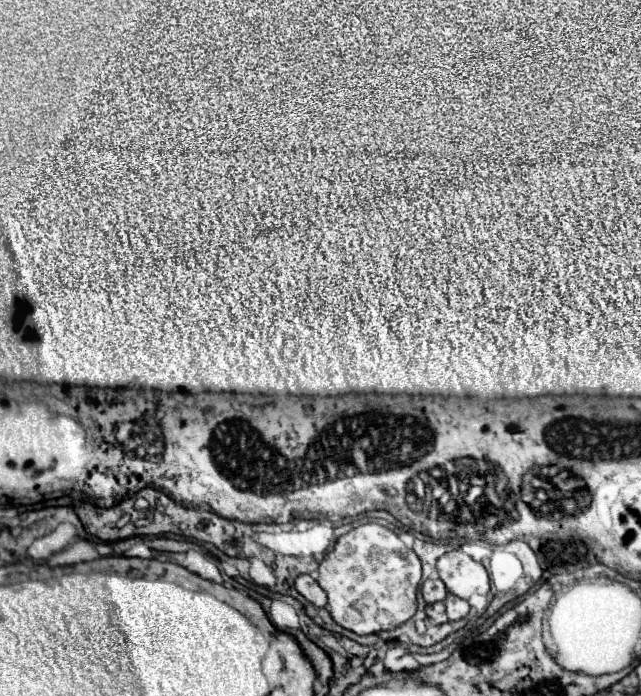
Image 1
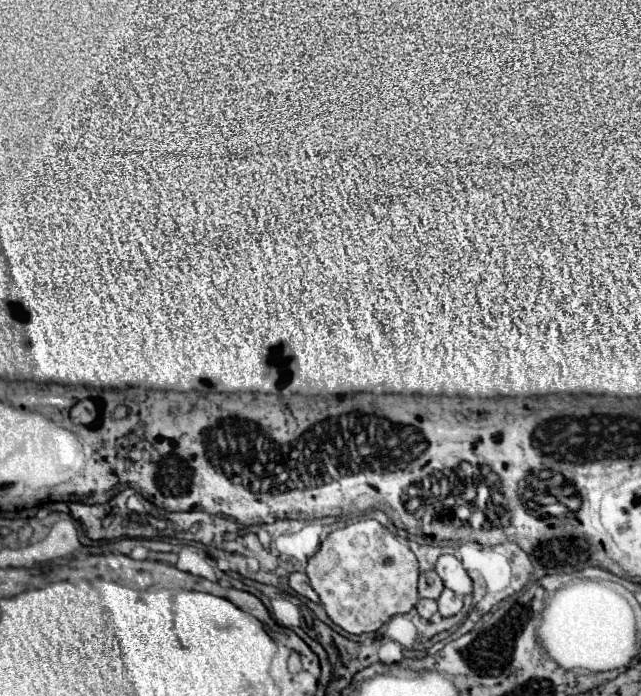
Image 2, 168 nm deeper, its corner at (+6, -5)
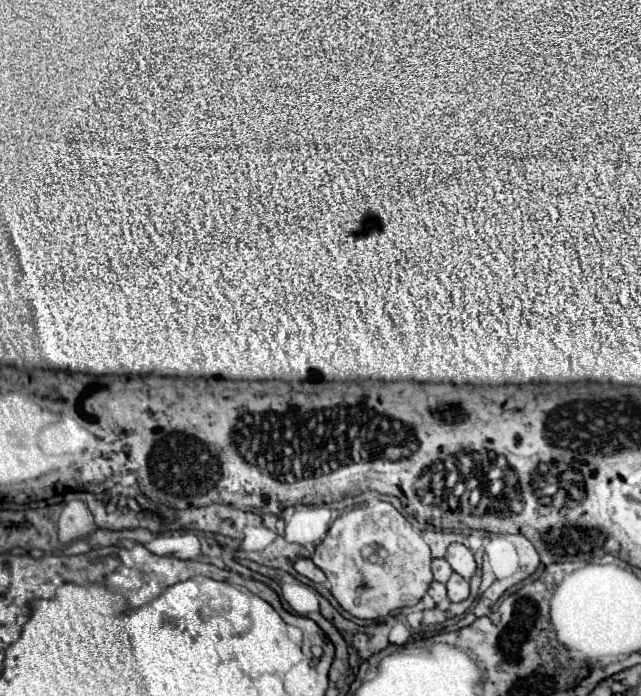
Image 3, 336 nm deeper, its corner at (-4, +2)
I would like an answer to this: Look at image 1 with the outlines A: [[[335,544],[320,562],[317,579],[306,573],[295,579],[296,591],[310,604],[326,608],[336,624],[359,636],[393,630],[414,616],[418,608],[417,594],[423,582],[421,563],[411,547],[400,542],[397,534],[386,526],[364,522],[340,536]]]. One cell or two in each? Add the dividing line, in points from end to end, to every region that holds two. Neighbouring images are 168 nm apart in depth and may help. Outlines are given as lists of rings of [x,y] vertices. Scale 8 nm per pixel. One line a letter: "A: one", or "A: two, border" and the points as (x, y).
A: two, border (317, 579), (317, 583), (327, 598), (325, 607)

